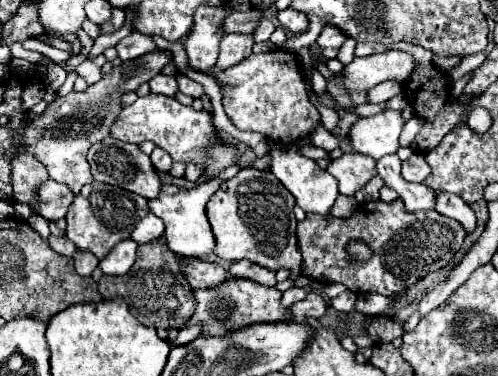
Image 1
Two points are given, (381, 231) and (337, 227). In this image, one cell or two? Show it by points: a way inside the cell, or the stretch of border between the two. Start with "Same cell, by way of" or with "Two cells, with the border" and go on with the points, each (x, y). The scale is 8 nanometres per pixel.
Same cell, by way of (337, 225)

